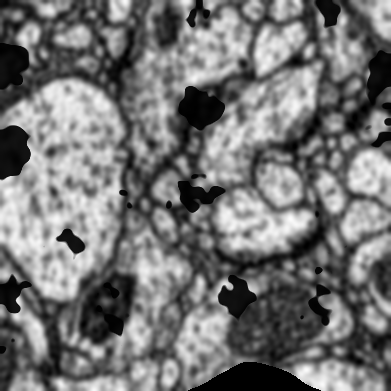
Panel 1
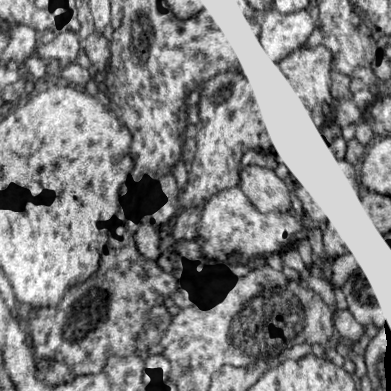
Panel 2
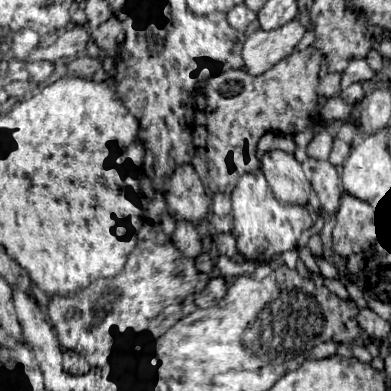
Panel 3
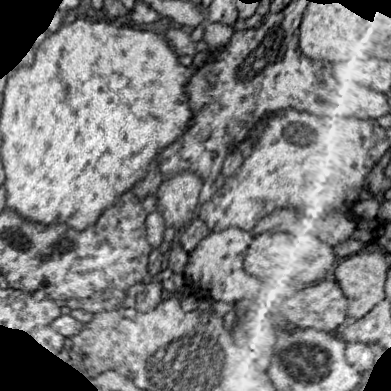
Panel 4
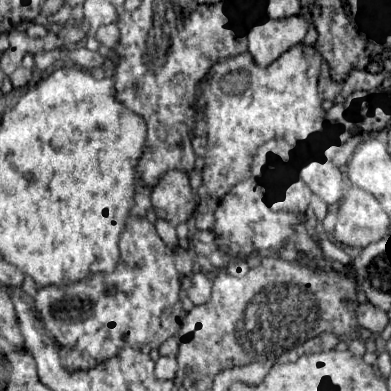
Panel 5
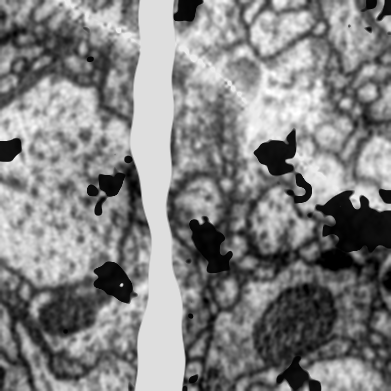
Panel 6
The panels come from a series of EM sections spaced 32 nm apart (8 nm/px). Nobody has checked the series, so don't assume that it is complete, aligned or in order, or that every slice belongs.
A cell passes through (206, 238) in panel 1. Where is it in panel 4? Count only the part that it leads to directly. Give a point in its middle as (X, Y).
(178, 260)

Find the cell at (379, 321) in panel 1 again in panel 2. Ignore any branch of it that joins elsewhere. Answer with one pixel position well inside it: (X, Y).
(344, 322)

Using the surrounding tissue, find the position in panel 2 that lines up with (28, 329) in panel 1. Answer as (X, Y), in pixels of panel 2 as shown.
(5, 339)

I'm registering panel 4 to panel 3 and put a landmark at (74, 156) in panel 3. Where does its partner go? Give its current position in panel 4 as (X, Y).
(115, 108)

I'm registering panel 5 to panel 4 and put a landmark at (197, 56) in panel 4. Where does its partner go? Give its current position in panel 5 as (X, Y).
(106, 64)

